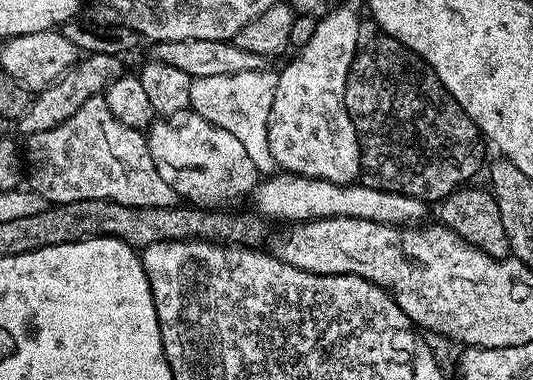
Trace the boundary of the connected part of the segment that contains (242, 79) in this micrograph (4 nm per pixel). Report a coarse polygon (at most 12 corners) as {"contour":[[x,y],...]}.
{"contour":[[277,72],[196,78],[189,108],[235,134],[258,173]]}

